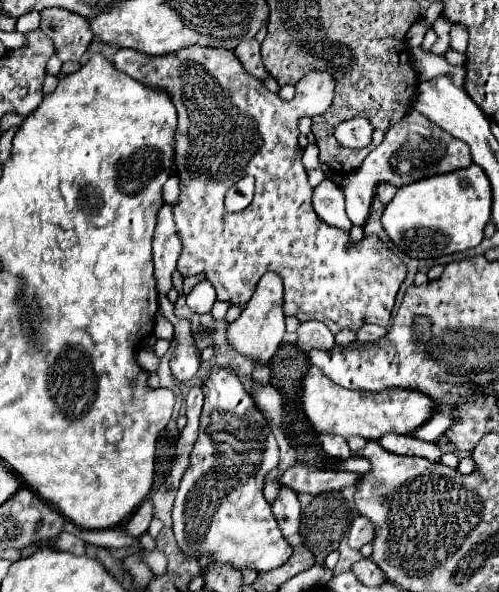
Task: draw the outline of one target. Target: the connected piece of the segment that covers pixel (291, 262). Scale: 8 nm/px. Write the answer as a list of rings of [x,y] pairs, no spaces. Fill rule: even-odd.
[[[190,46],[190,48],[182,48],[176,54],[168,54],[168,56],[148,56],[148,54],[140,54],[138,50],[128,50],[128,48],[120,48],[114,54],[112,60],[114,68],[132,76],[138,82],[144,82],[144,86],[150,86],[154,90],[164,90],[170,100],[176,106],[178,112],[178,126],[176,126],[176,158],[174,158],[174,166],[176,166],[176,174],[180,178],[180,196],[178,202],[172,206],[172,214],[174,214],[174,222],[176,222],[176,232],[180,234],[180,242],[182,242],[182,252],[178,258],[178,272],[182,276],[194,276],[194,274],[204,274],[206,280],[210,280],[210,284],[216,288],[218,300],[230,302],[230,304],[246,304],[250,300],[250,296],[254,294],[254,288],[258,284],[258,280],[262,278],[264,272],[276,272],[284,278],[284,298],[282,298],[282,310],[286,316],[294,316],[298,320],[320,320],[324,322],[334,334],[340,330],[352,330],[358,332],[364,324],[378,324],[378,326],[388,326],[390,322],[390,312],[394,306],[394,298],[400,290],[400,284],[406,278],[406,264],[402,262],[402,258],[388,248],[378,236],[364,236],[360,242],[354,242],[350,234],[344,234],[344,230],[336,230],[334,226],[328,226],[324,220],[318,218],[318,214],[312,210],[312,186],[308,184],[308,174],[306,168],[302,166],[302,148],[298,146],[298,120],[302,116],[316,116],[316,114],[324,114],[334,100],[334,86],[336,80],[332,78],[332,74],[328,72],[308,72],[298,84],[296,84],[296,96],[286,102],[280,100],[274,92],[266,90],[262,86],[262,82],[258,78],[252,78],[242,66],[240,60],[234,56],[232,50],[220,50],[220,48],[200,48],[200,46]],[[252,174],[256,178],[256,194],[254,200],[250,202],[250,206],[246,206],[242,212],[228,212],[224,208],[224,196],[228,192],[228,188],[232,188],[242,176]]]

